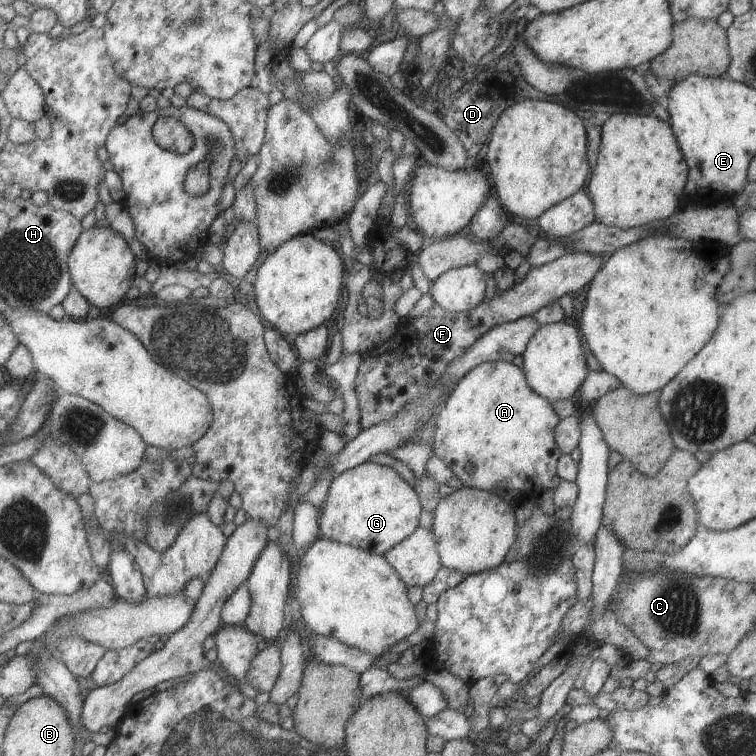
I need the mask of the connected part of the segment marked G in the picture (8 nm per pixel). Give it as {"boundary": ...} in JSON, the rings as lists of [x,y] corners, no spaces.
{"boundary":[[[365,461],[334,476],[328,487],[325,503],[319,511],[317,522],[321,538],[361,548],[371,554],[382,555],[386,550],[407,538],[418,526],[422,511],[418,496],[393,468]]]}

